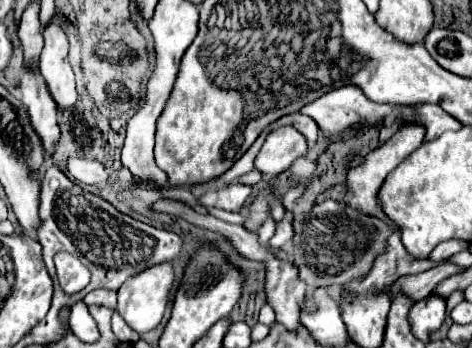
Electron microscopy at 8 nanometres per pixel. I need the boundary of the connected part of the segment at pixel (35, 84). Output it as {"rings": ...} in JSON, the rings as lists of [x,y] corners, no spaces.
{"rings":[[[25,73],[21,77],[21,93],[23,103],[29,109],[29,121],[39,139],[43,141],[43,149],[49,157],[51,147],[59,141],[59,127],[57,127],[57,105],[51,99],[47,85],[39,73],[31,75]]]}

